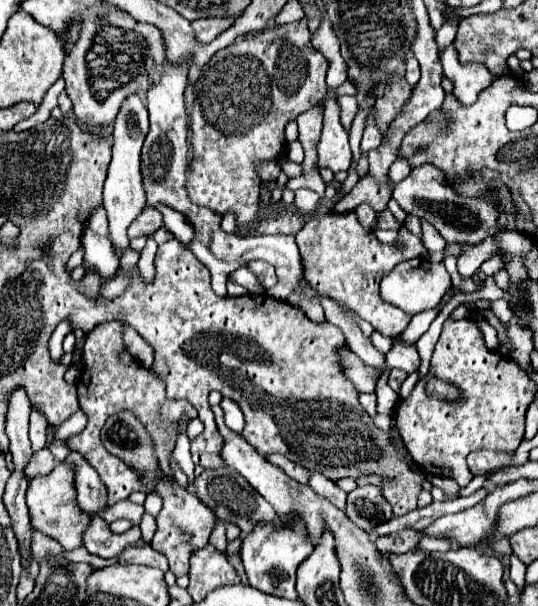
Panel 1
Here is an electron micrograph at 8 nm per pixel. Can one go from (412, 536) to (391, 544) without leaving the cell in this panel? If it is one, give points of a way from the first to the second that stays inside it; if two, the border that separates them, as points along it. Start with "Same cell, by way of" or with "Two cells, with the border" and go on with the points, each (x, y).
Same cell, by way of (403, 547), (391, 545)

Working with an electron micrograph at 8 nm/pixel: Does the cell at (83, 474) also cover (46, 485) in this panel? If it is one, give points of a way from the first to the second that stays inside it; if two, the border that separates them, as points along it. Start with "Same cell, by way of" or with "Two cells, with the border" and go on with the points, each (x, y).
Two cells, with the border (64, 461), (74, 471), (74, 490), (76, 490), (76, 502), (79, 509), (92, 516)

